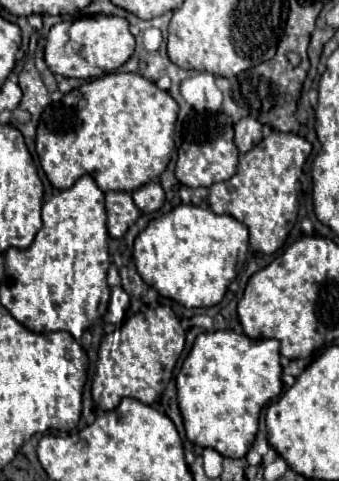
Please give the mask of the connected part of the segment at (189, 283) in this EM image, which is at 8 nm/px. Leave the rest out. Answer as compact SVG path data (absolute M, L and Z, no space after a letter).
M182 204L170 210L168 214L156 216L154 220L150 220L146 230L136 236L134 242L134 262L142 280L148 286L154 286L160 296L172 298L184 304L186 308L216 306L224 298L228 284L240 272L246 260L246 252L248 252L248 228L242 222L238 222L228 214L214 214L208 208L198 208L192 204Z

